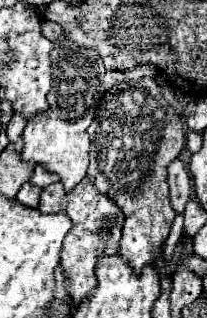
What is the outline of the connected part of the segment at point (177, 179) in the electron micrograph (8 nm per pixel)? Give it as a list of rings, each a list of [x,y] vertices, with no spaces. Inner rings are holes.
[[[178,157],[168,165],[168,185],[174,211],[182,213],[186,201],[190,199],[190,177],[184,169],[184,163]]]

